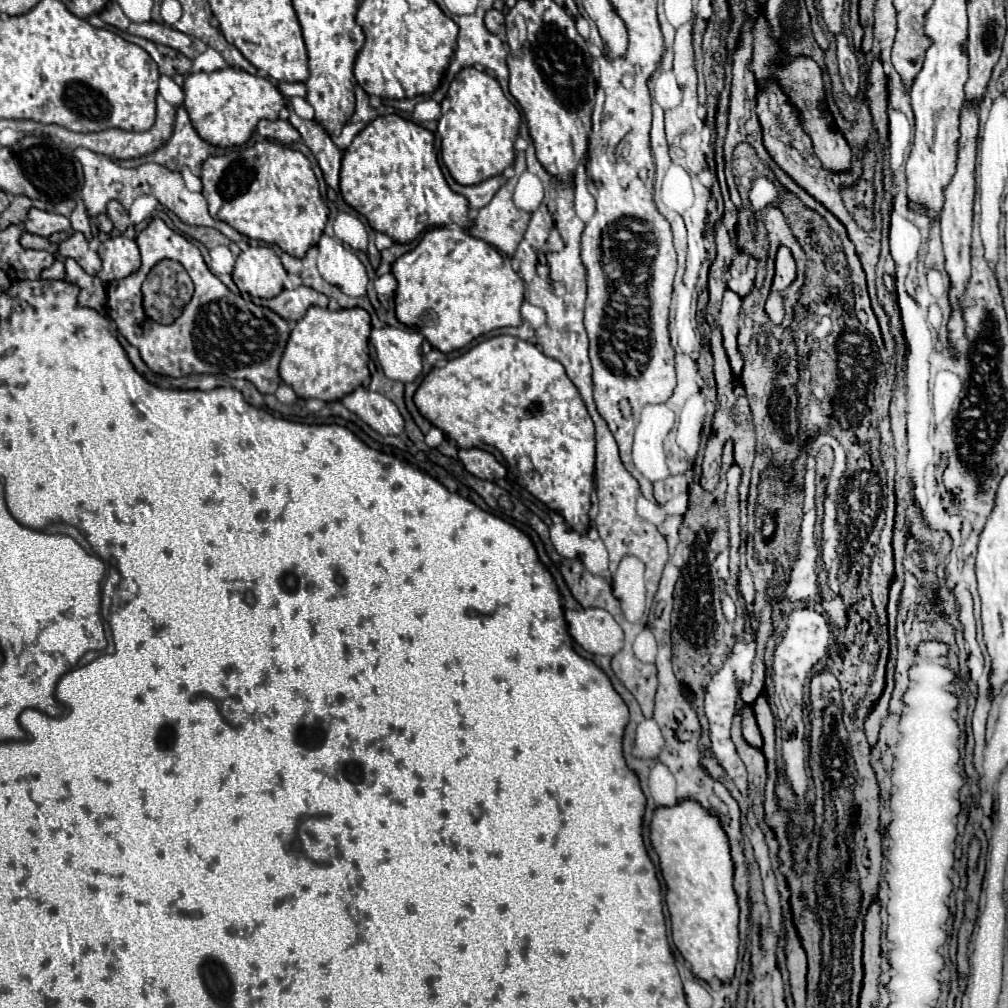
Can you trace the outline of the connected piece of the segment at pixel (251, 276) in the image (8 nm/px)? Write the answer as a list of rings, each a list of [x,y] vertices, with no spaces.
[[[250,246],[236,258],[232,280],[240,292],[258,298],[274,298],[284,288],[286,270],[268,246]]]

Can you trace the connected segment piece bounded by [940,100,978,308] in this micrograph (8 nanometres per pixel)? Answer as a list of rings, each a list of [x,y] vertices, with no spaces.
[[[970,100],[964,102],[960,112],[960,138],[958,138],[958,160],[956,172],[950,184],[944,188],[944,206],[940,214],[942,228],[942,244],[946,256],[946,272],[952,280],[950,302],[956,308],[958,298],[966,288],[966,280],[970,278],[970,234],[972,234],[972,204],[974,204],[974,160],[976,160],[976,136],[978,136],[978,106]]]

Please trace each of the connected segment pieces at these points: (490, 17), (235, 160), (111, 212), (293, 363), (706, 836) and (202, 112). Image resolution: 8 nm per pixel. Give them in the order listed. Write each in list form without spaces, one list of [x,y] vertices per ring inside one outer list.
[[[488,10],[486,12],[486,18],[484,18],[484,24],[486,24],[486,28],[492,32],[492,34],[496,34],[496,36],[504,36],[504,16],[502,16],[502,12],[498,12],[498,10]]]
[[[262,140],[244,150],[210,156],[202,164],[200,178],[210,216],[226,220],[248,238],[274,242],[290,256],[302,258],[324,232],[328,206],[322,202],[312,164],[302,152]]]
[[[116,200],[108,202],[108,210],[106,210],[106,214],[108,214],[108,218],[112,220],[112,224],[114,224],[120,232],[124,232],[124,230],[130,226],[128,212],[126,212],[126,210],[122,208],[122,204],[118,204]]]
[[[310,306],[306,316],[300,318],[290,332],[280,362],[280,378],[292,386],[300,398],[320,398],[326,402],[344,398],[370,378],[370,332],[370,314],[364,308],[330,312],[328,308]]]
[[[692,800],[680,802],[672,808],[656,808],[652,826],[650,826],[650,840],[660,856],[660,868],[666,882],[666,906],[672,920],[672,940],[674,946],[680,950],[684,960],[690,964],[692,974],[704,982],[718,980],[728,984],[734,978],[734,968],[738,960],[738,902],[732,888],[732,858],[726,834],[714,816],[710,816],[700,804]]]
[[[222,68],[216,72],[188,74],[184,80],[184,108],[190,112],[196,132],[220,148],[244,144],[254,132],[258,120],[276,120],[280,110],[286,108],[282,92],[268,78],[248,74],[244,70]]]

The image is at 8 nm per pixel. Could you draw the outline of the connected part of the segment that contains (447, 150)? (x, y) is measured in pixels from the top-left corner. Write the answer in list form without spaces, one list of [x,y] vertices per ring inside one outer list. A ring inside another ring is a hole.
[[[464,68],[458,72],[458,76],[452,80],[446,98],[442,100],[442,118],[438,120],[438,132],[440,132],[442,162],[446,164],[450,176],[458,184],[478,184],[490,176],[502,174],[504,168],[514,164],[514,140],[518,136],[520,128],[520,112],[518,108],[504,96],[498,80],[494,76],[488,76],[482,70],[476,68]]]

